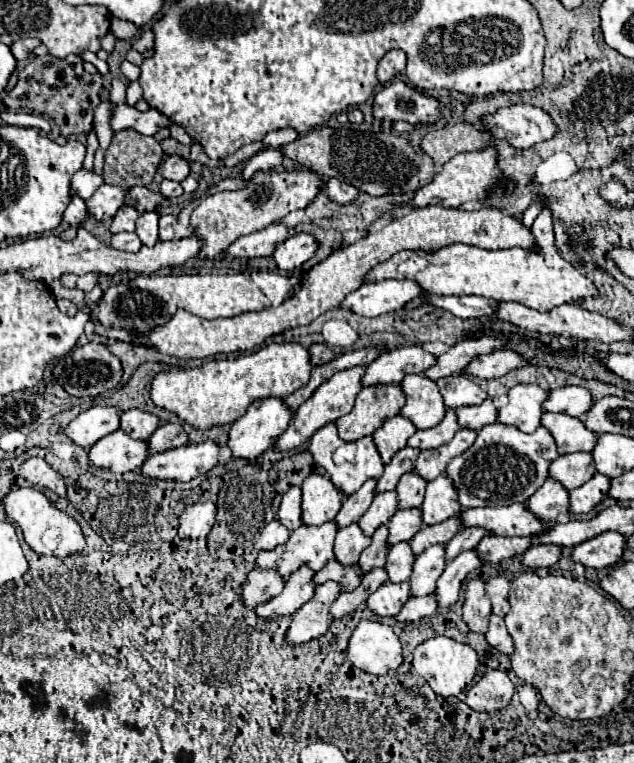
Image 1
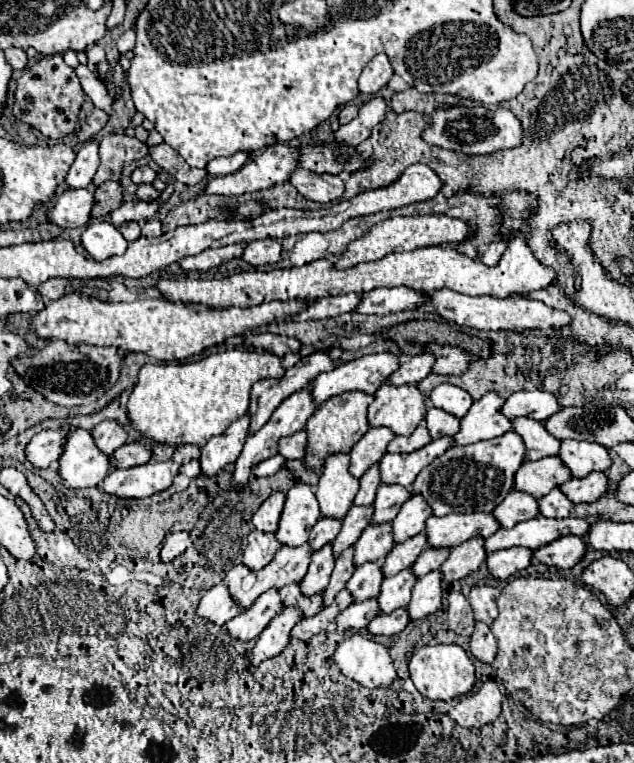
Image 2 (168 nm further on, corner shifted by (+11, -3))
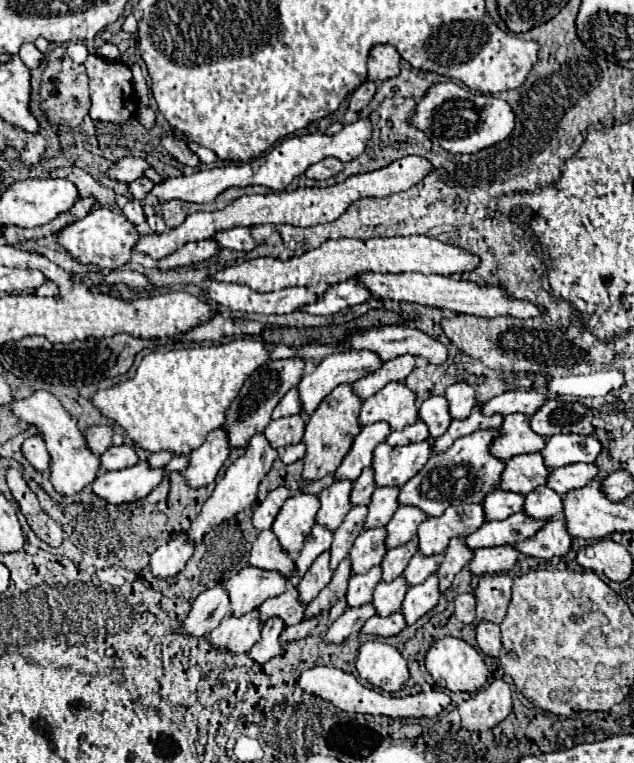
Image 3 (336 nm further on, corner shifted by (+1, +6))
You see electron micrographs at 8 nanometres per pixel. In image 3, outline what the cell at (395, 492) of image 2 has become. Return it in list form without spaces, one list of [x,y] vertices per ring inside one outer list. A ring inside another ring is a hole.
[[[376,487],[372,493],[372,501],[368,503],[368,517],[364,521],[364,529],[374,527],[386,527],[386,523],[392,519],[394,511],[398,509],[396,497],[398,487]]]

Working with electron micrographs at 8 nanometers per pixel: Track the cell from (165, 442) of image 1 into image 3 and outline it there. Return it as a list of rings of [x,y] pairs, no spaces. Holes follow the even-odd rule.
[[[120,445],[120,447],[108,447],[100,455],[100,469],[102,471],[120,471],[126,467],[132,467],[138,463],[136,451],[130,445]]]

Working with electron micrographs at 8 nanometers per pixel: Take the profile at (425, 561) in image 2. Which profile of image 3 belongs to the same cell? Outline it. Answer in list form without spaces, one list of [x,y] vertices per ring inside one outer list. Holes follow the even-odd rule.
[[[416,553],[410,563],[406,565],[404,569],[404,579],[406,583],[412,587],[412,585],[418,585],[418,583],[424,583],[432,573],[436,573],[436,569],[440,567],[444,555],[432,555],[432,557],[424,557],[420,553]]]

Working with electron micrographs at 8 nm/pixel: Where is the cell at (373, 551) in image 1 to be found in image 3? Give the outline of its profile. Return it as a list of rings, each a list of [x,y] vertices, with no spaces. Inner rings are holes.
[[[344,559],[336,567],[336,571],[332,575],[332,581],[320,591],[320,595],[314,601],[308,603],[308,609],[304,609],[304,619],[326,613],[340,597],[344,597],[346,587],[348,587],[348,579],[350,579],[350,559]]]

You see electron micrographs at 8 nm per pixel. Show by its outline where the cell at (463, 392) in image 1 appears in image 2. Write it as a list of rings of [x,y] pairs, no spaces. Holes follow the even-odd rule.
[[[440,384],[430,392],[430,402],[440,408],[446,410],[458,418],[466,416],[470,406],[474,404],[474,400],[470,398],[470,394],[466,394],[466,390],[454,386],[454,384]]]

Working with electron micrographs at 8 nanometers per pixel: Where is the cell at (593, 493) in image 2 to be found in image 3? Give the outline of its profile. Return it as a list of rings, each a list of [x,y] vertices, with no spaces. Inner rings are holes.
[[[588,463],[564,465],[564,467],[552,469],[552,477],[548,477],[546,487],[550,487],[552,491],[564,495],[570,489],[580,489],[580,487],[588,485],[594,475],[596,475],[594,465],[588,465]]]

